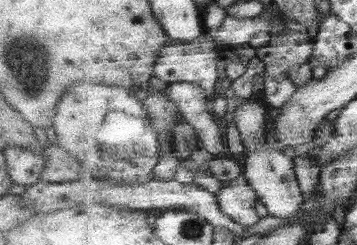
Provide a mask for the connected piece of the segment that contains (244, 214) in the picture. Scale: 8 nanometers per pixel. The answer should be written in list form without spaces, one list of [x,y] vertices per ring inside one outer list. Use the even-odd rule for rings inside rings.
[[[244,174],[224,182],[216,196],[221,211],[245,227],[255,225],[261,218],[255,209],[258,193]]]

